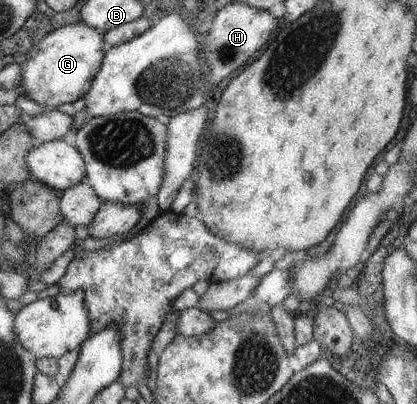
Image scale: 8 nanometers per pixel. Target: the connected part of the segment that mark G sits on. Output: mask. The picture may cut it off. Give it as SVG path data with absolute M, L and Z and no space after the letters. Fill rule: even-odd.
M79 22L53 30L27 53L22 66L22 84L27 98L55 108L65 102L79 105L105 56L106 40L99 29Z

